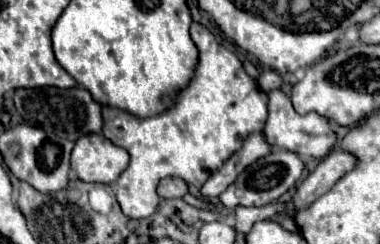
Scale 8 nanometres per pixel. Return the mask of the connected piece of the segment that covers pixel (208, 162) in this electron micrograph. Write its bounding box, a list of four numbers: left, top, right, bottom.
[102,23,268,219]

